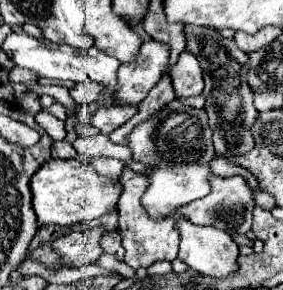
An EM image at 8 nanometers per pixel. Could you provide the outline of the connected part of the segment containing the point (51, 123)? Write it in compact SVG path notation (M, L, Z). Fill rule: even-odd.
M40 110L40 112L36 114L36 122L38 122L38 124L48 132L48 136L52 136L54 140L64 140L64 136L66 136L64 124L62 124L58 118L54 118L50 112Z

